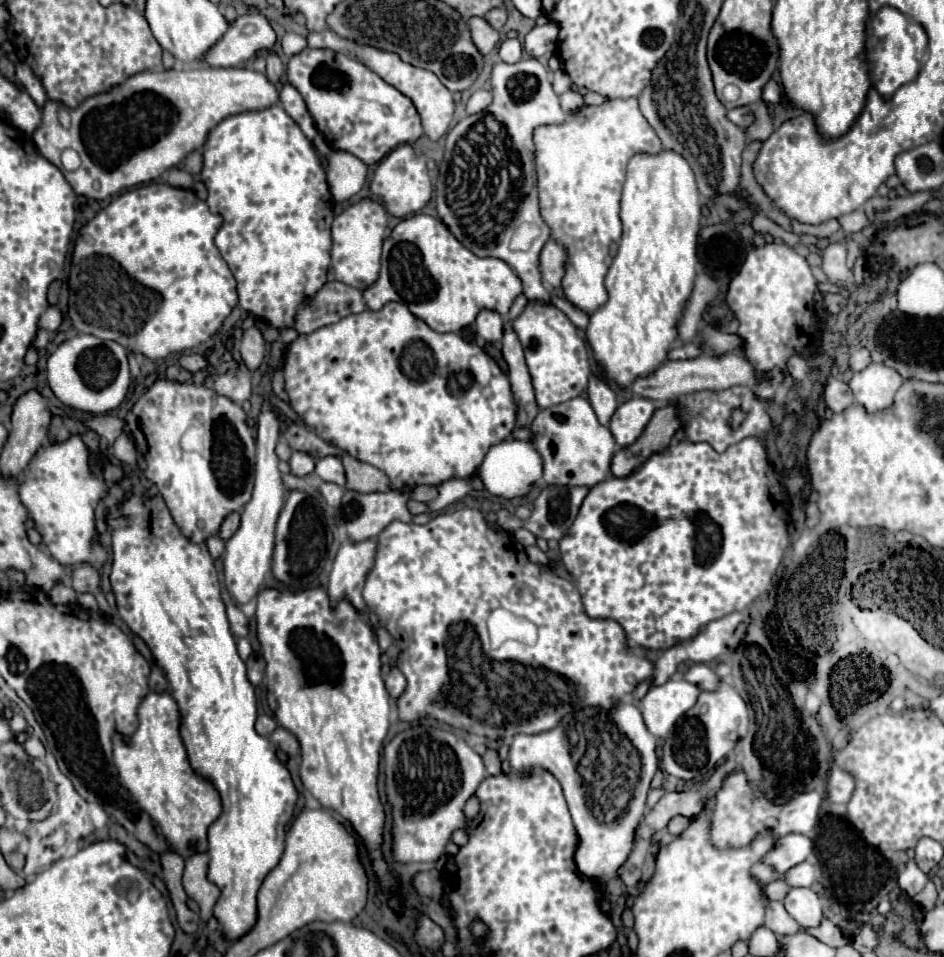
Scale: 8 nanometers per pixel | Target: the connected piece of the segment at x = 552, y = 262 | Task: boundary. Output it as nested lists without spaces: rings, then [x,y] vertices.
[[[550,238],[540,254],[540,270],[544,284],[550,284],[548,288],[556,288],[562,284],[562,278],[566,274],[566,260],[568,252],[562,244],[558,244],[554,238]]]

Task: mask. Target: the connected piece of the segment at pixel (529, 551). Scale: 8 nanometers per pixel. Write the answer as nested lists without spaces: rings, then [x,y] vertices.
[[[537,545],[530,546],[526,548],[526,554],[534,563],[540,565],[547,565],[549,563],[549,559],[544,551],[542,551]]]

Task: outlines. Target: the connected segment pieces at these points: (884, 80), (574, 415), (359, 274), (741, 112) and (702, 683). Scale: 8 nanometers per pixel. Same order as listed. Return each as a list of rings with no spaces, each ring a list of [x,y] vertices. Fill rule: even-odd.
[[[880,8],[878,14],[868,20],[866,34],[868,34],[868,60],[874,62],[874,68],[870,72],[872,84],[884,98],[890,98],[902,84],[916,78],[916,72],[920,70],[928,46],[928,36],[924,28],[920,28],[920,24],[908,20],[908,16],[896,12],[894,8]]]
[[[584,396],[556,404],[538,412],[532,426],[532,442],[538,448],[544,464],[544,482],[552,486],[586,486],[600,484],[610,474],[612,456],[618,450],[608,426],[600,424],[590,402]]]
[[[362,198],[360,202],[350,204],[334,218],[330,254],[336,280],[360,290],[366,290],[378,280],[382,244],[388,238],[388,218],[388,210],[370,198]]]
[[[744,106],[744,108],[734,108],[734,110],[728,112],[728,118],[730,118],[736,126],[740,126],[740,128],[748,128],[748,126],[754,122],[754,112],[752,112],[748,106]]]
[[[694,664],[694,666],[690,666],[686,670],[684,678],[688,682],[694,682],[696,686],[700,686],[702,690],[716,690],[720,686],[720,682],[722,682],[722,678],[708,664]]]

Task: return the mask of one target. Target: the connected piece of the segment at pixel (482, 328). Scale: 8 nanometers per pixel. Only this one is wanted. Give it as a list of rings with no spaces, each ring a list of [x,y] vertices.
[[[480,310],[476,330],[486,342],[498,342],[502,336],[502,316],[496,310]]]

